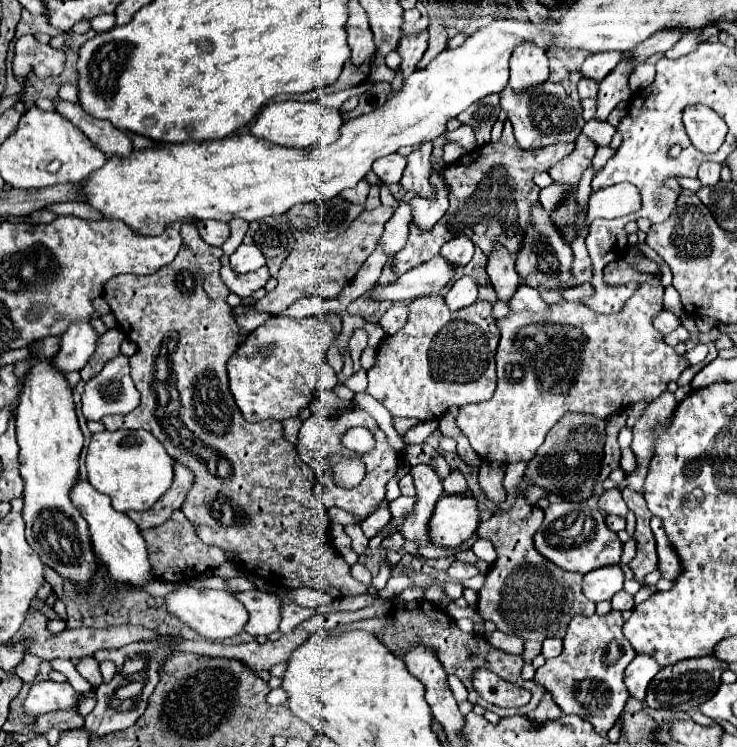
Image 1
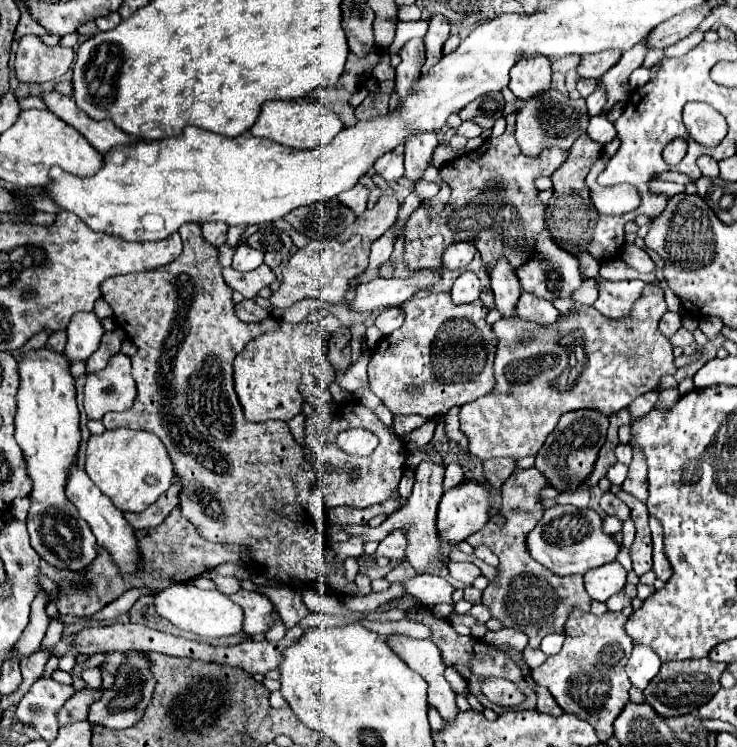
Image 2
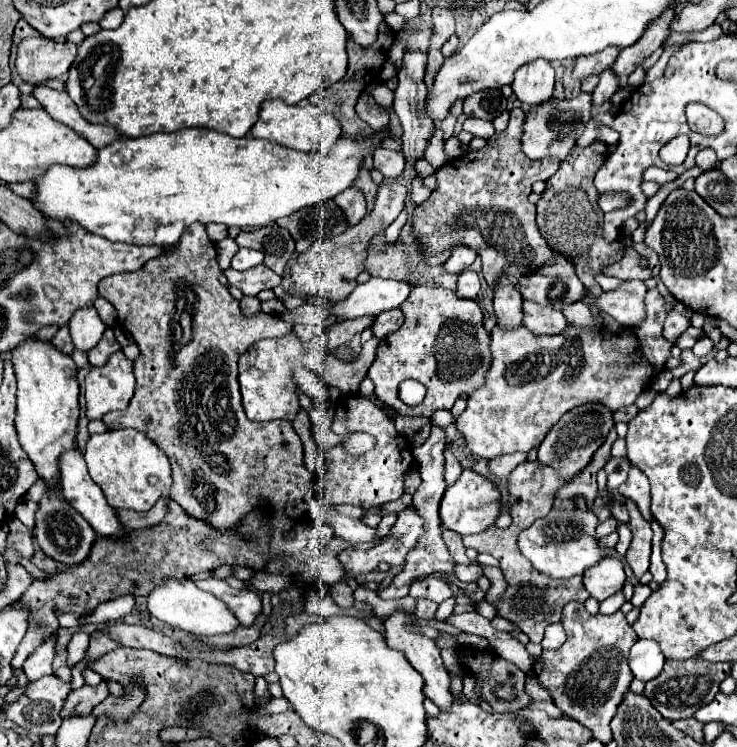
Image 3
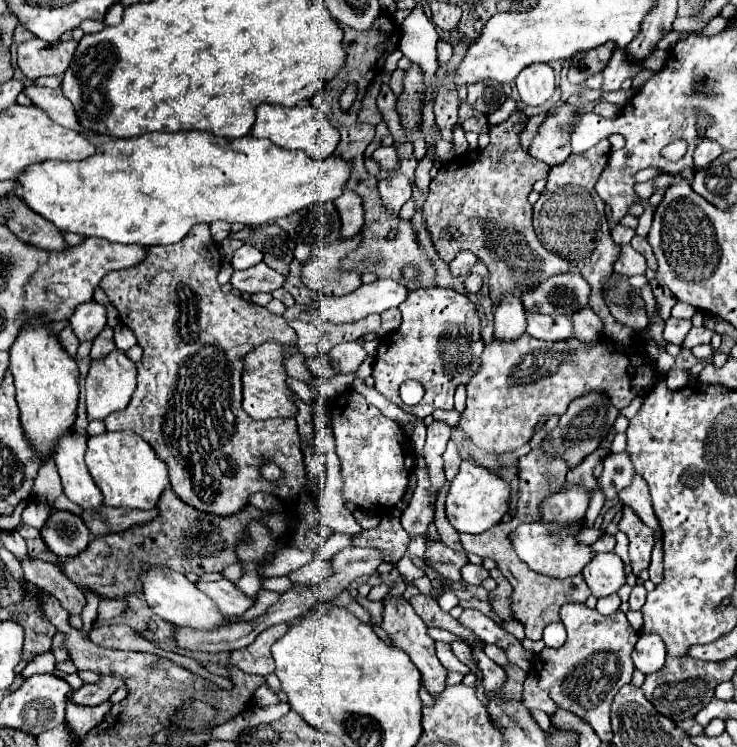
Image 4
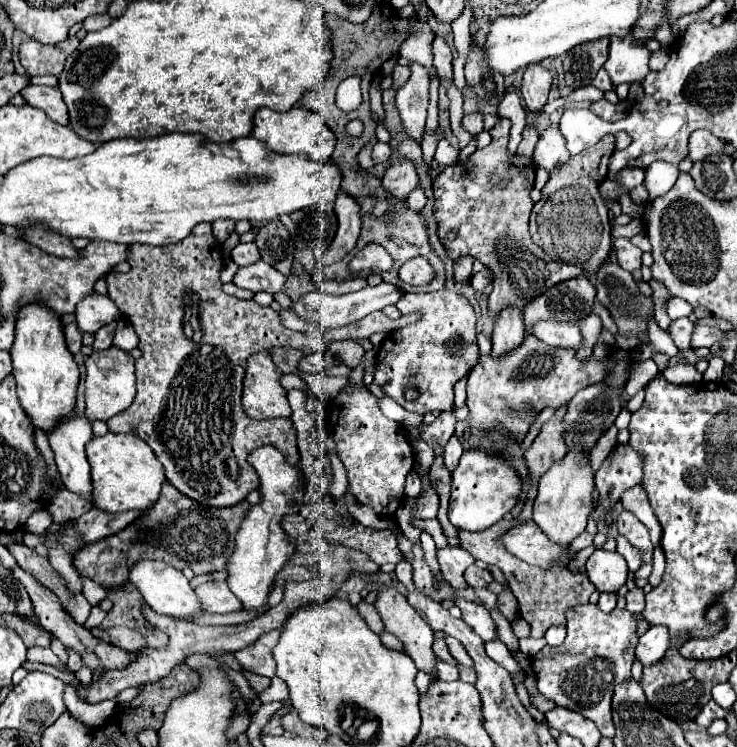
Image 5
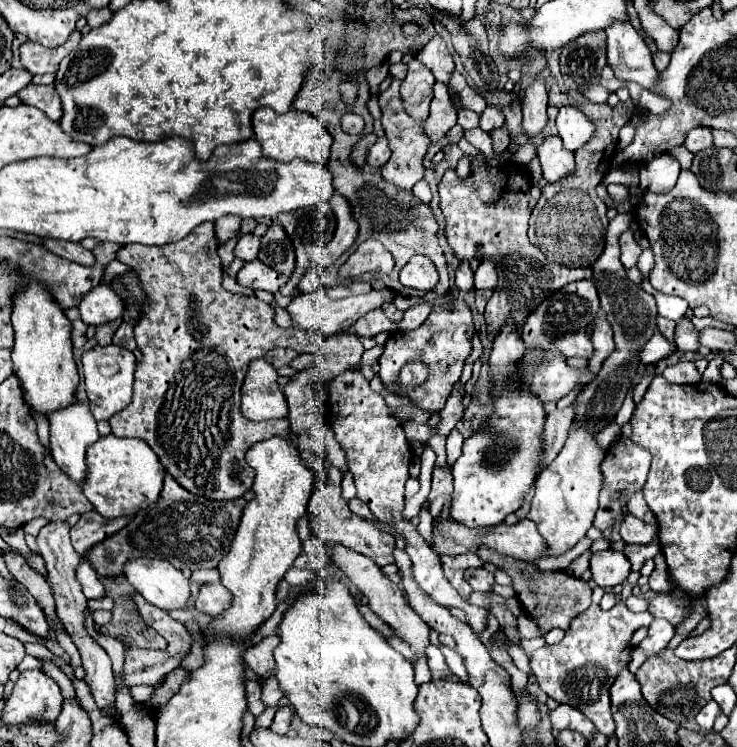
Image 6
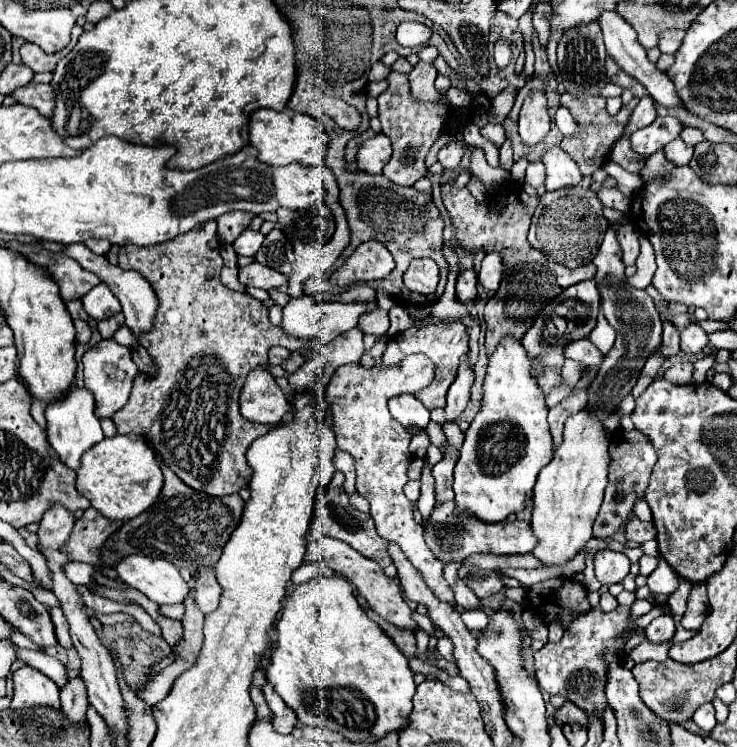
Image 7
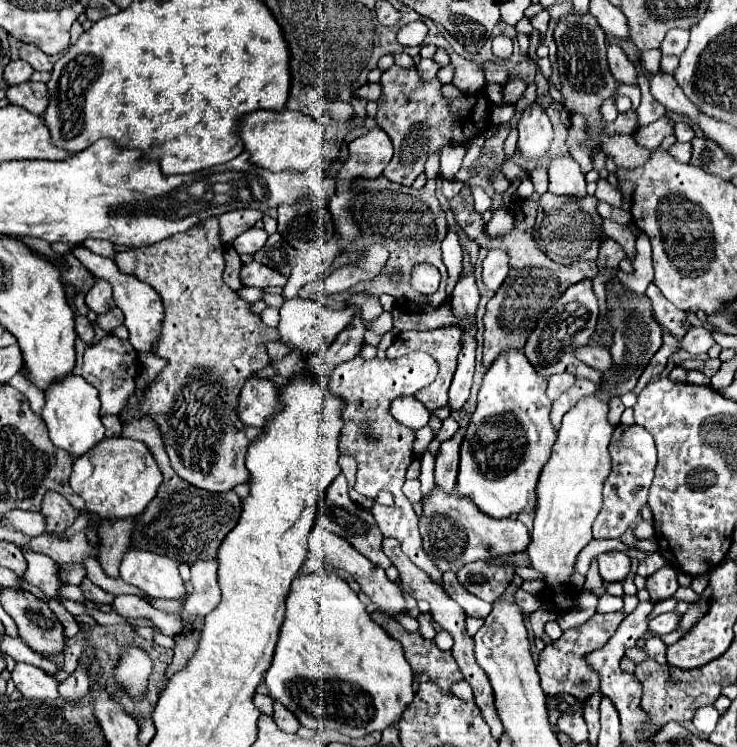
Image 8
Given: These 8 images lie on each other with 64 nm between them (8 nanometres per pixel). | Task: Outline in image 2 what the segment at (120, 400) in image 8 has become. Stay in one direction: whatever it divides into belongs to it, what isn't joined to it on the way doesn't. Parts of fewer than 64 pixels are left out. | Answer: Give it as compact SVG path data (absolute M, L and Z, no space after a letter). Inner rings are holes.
M122 352L112 356L108 366L86 376L84 410L90 420L102 420L106 412L128 410L136 398L130 358Z

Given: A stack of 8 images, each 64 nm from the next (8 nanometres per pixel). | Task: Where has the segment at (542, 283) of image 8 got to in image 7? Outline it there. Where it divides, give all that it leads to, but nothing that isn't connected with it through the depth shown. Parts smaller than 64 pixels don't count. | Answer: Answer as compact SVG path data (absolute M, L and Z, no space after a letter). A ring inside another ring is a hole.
M452 182L442 184L442 200L452 218L452 224L456 226L456 238L460 240L460 244L466 250L470 250L470 252L496 250L504 256L506 268L504 268L502 284L496 290L496 294L488 300L486 310L484 310L484 320L488 326L484 346L486 346L488 356L492 356L492 352L496 350L496 346L500 344L500 340L504 336L514 336L516 340L522 340L524 332L532 326L532 322L540 314L540 308L544 308L544 302L554 300L568 286L596 276L596 266L592 262L580 264L576 268L566 268L558 262L546 260L546 256L542 252L538 252L536 248L530 246L526 236L528 236L528 228L530 228L534 210L538 206L538 198L524 194L520 184L508 182L498 188L498 192L494 194L494 206L496 206L494 216L488 214L488 206L492 204L492 198L488 204L478 204L472 198L468 188L454 190ZM526 304L532 304L532 312Z

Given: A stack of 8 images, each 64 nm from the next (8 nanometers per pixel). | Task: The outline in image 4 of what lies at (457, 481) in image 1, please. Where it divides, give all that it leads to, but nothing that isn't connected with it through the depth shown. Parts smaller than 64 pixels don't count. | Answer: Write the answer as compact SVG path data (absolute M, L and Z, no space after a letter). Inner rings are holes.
M450 440L448 448L444 452L444 470L446 470L448 480L452 480L458 474L458 466L460 466L460 454L458 454L458 448L456 448L454 440Z

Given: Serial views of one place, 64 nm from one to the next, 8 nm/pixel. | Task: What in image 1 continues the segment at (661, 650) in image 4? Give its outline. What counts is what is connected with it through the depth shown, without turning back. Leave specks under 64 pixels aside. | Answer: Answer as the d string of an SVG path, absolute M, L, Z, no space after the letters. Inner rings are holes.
M636 654L636 658L628 664L626 674L624 674L624 682L628 686L628 692L634 698L644 698L646 696L646 688L650 684L650 680L658 674L660 664L646 654Z

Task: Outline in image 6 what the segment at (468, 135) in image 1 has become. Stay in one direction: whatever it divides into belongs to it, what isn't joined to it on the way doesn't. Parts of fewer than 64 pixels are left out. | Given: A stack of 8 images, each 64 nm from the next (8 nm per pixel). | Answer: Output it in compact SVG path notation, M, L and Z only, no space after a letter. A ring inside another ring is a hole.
M460 110L458 112L458 124L468 130L468 128L476 128L478 126L478 114L472 110Z

